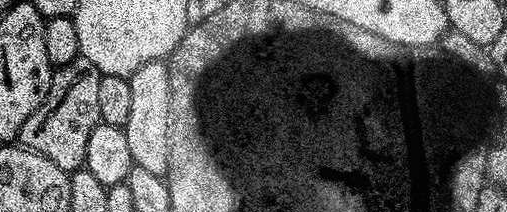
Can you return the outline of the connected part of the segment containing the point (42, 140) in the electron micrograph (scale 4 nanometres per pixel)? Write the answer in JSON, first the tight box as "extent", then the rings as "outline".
{"extent":[17,55,100,175],"outline":[[[82,55],[68,65],[58,66],[51,74],[49,91],[41,107],[37,107],[37,111],[33,111],[33,115],[25,119],[17,138],[18,144],[45,155],[49,163],[57,163],[57,167],[61,167],[69,175],[76,169],[84,168],[89,134],[95,125],[100,124],[97,107],[97,83],[100,76],[99,69],[93,67],[93,63],[89,63],[89,59]]]}

